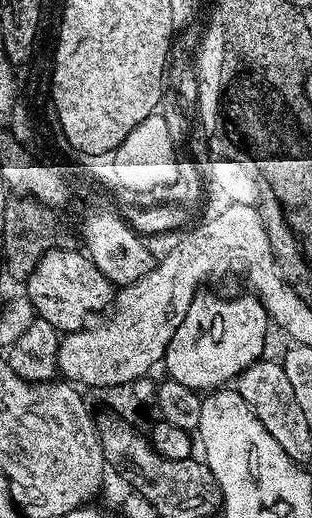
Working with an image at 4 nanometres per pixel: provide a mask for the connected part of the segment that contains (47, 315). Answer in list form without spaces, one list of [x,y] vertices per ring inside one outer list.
[[[59,245],[40,257],[36,269],[32,269],[24,281],[24,291],[37,318],[48,321],[60,333],[69,333],[87,326],[91,322],[90,315],[105,312],[116,298],[116,287],[100,273],[100,269],[96,269],[89,255],[81,250],[65,251],[64,248]]]

